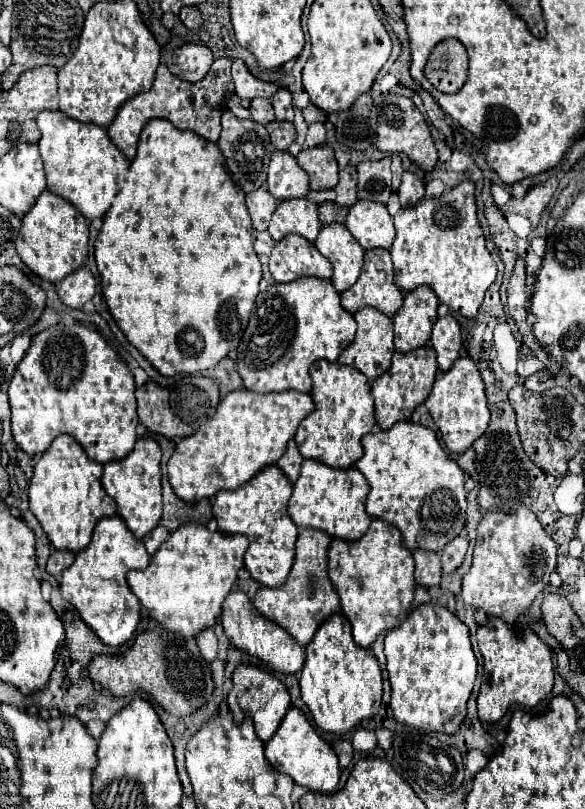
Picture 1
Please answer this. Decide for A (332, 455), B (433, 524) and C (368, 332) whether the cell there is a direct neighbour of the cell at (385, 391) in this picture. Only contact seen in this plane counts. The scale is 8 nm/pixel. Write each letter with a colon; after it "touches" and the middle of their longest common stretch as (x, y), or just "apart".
A: touches (373, 404)
B: touches (392, 426)
C: touches (387, 370)

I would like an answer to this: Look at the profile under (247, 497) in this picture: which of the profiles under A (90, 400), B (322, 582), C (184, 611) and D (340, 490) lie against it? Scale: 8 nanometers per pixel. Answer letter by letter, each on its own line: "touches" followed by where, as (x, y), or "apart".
A: apart
B: touches (290, 569)
C: touches (238, 534)
D: touches (286, 509)

